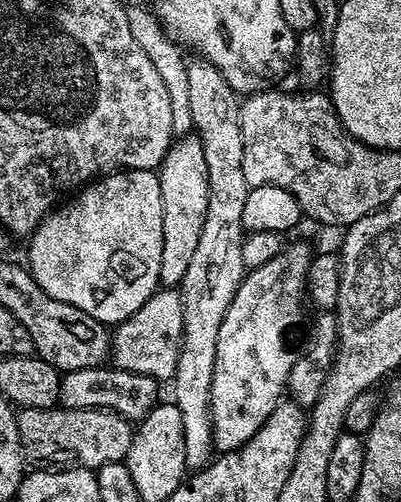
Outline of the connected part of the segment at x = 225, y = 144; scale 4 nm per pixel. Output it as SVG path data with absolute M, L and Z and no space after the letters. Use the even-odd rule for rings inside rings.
M193 59L187 64L187 95L191 102L192 128L195 135L203 143L203 159L207 167L207 219L203 219L203 235L199 235L199 243L195 246L195 255L191 255L191 263L187 263L187 275L183 275L179 286L183 303L183 335L179 347L177 370L171 378L173 385L172 404L179 407L179 415L183 415L183 443L185 444L185 469L200 471L209 464L214 456L213 448L213 416L209 414L211 403L211 375L215 375L215 343L219 343L219 323L223 323L223 315L227 315L227 307L231 307L231 299L235 299L235 291L239 291L241 280L246 275L243 263L243 247L246 230L243 227L243 207L247 203L250 185L243 175L243 135L241 134L241 107L239 95L223 79L221 72L211 62L204 59Z

